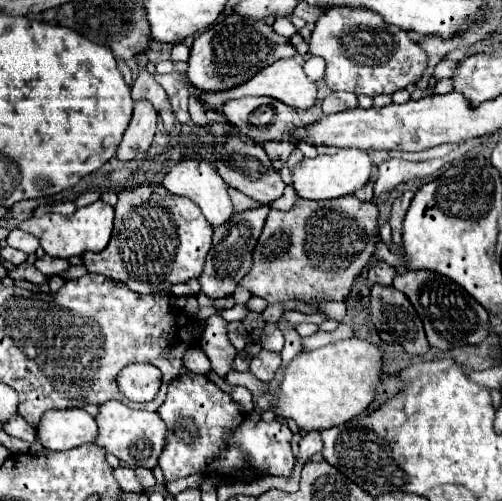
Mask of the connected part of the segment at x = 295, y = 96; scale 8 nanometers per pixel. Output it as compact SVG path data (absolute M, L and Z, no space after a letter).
M292 57L292 59L278 59L276 63L264 67L260 73L256 73L256 77L252 77L250 81L246 81L244 85L236 87L236 89L230 89L230 91L224 91L224 93L196 93L194 95L200 97L200 101L210 107L210 109L216 109L220 107L222 103L230 101L230 99L238 99L238 97L246 97L246 95L268 95L268 97L278 97L280 101L284 101L286 105L290 107L296 107L296 109L308 109L316 103L316 95L318 95L318 87L312 79L308 79L308 75L304 73L302 69L302 61L298 57Z

